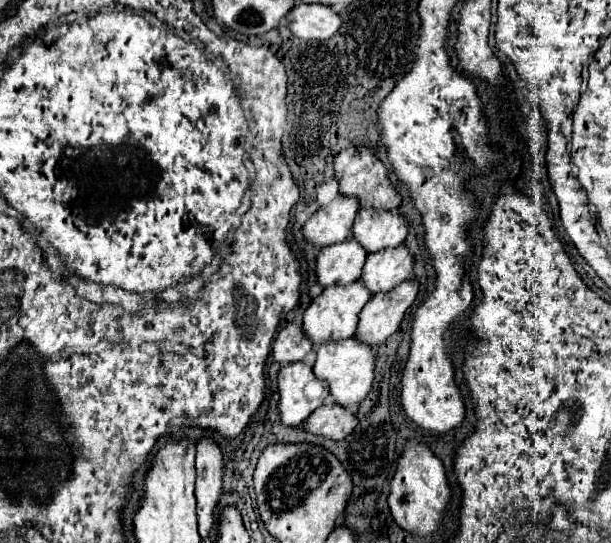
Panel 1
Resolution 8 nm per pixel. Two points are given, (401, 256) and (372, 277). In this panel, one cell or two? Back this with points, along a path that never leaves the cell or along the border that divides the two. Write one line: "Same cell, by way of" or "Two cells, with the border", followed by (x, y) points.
Same cell, by way of (388, 270)

